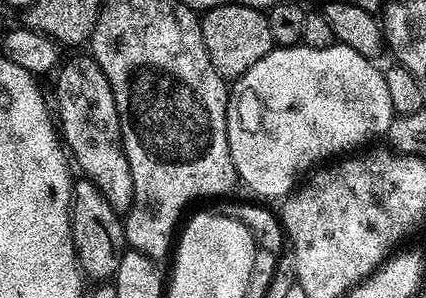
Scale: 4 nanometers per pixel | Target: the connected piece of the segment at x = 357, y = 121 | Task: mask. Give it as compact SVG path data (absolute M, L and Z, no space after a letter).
M303 43L273 47L265 57L258 59L258 63L254 63L254 67L250 67L250 71L246 71L241 77L235 78L228 94L228 146L230 147L230 159L236 168L237 178L243 184L245 181L260 197L283 199L297 188L298 182L305 174L315 170L321 163L327 162L337 155L344 155L349 151L355 150L357 147L360 147L355 147L355 145L360 145L363 141L368 141L371 137L378 136L379 133L380 136L387 134L389 127L392 125L392 120L396 116L396 112L390 100L390 90L387 88L385 75L382 72L381 66L378 67L376 65L379 64L375 60L358 55L358 51L352 51L350 47L339 43L330 47L322 47L321 49L310 47Z

